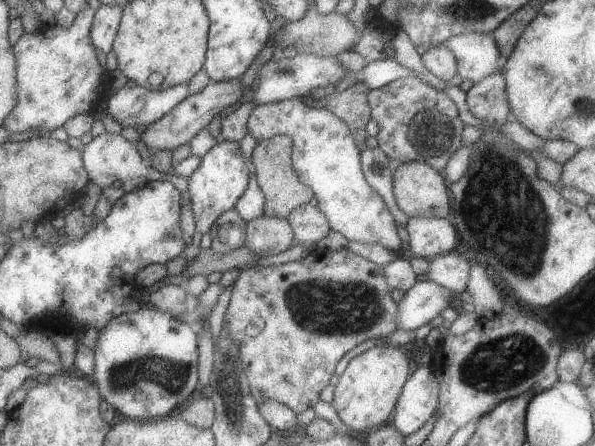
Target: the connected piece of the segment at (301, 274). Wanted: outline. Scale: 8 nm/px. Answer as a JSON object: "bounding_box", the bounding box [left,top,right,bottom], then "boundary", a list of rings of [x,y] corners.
{"bounding_box":[224,247,399,414],"boundary":[[[315,247],[308,256],[300,259],[300,261],[295,260],[277,266],[247,267],[241,271],[241,274],[230,288],[231,300],[225,313],[224,327],[227,330],[229,339],[233,340],[239,347],[240,365],[249,381],[251,394],[258,404],[261,404],[264,400],[276,400],[287,405],[297,414],[306,411],[308,408],[313,408],[318,403],[318,400],[321,399],[322,389],[330,384],[330,379],[332,379],[332,375],[335,373],[336,364],[348,351],[363,341],[388,337],[390,333],[394,333],[397,330],[399,307],[391,294],[394,290],[385,280],[383,267],[354,253],[348,247],[336,251]]]}

